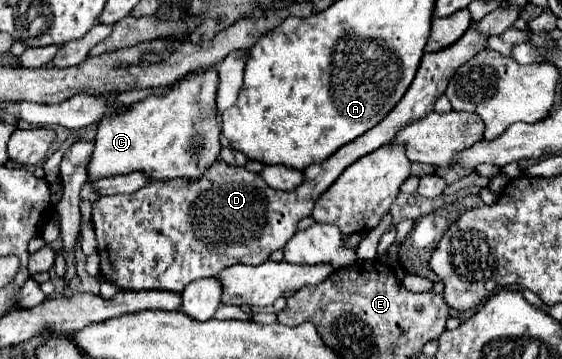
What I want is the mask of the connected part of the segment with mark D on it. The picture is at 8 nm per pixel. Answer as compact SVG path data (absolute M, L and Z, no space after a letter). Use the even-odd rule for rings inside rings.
M472 21L468 31L454 43L434 53L424 53L420 61L420 69L416 73L416 81L412 81L412 89L408 89L408 97L392 109L392 117L384 117L372 133L364 133L364 137L358 137L352 141L352 145L340 147L328 161L322 161L320 165L312 165L304 171L304 183L294 191L278 191L266 185L266 181L258 175L248 171L246 167L228 165L224 161L216 161L208 171L196 179L170 179L170 181L154 181L140 189L138 193L130 195L110 195L100 197L96 203L92 203L92 225L96 231L96 243L98 243L98 255L100 255L100 273L102 279L114 283L118 289L124 291L140 291L140 289L164 289L164 291L184 291L184 287L200 277L216 277L220 271L224 271L230 265L244 263L244 265L260 265L268 261L268 257L282 249L288 239L296 233L300 219L308 217L312 213L312 207L316 199L342 175L342 171L352 165L356 159L372 153L374 149L390 143L400 129L410 125L412 121L422 119L428 115L440 95L444 95L446 85L452 77L452 73L462 67L466 61L470 61L476 53L486 49L488 35L484 35L478 25L478 21Z

